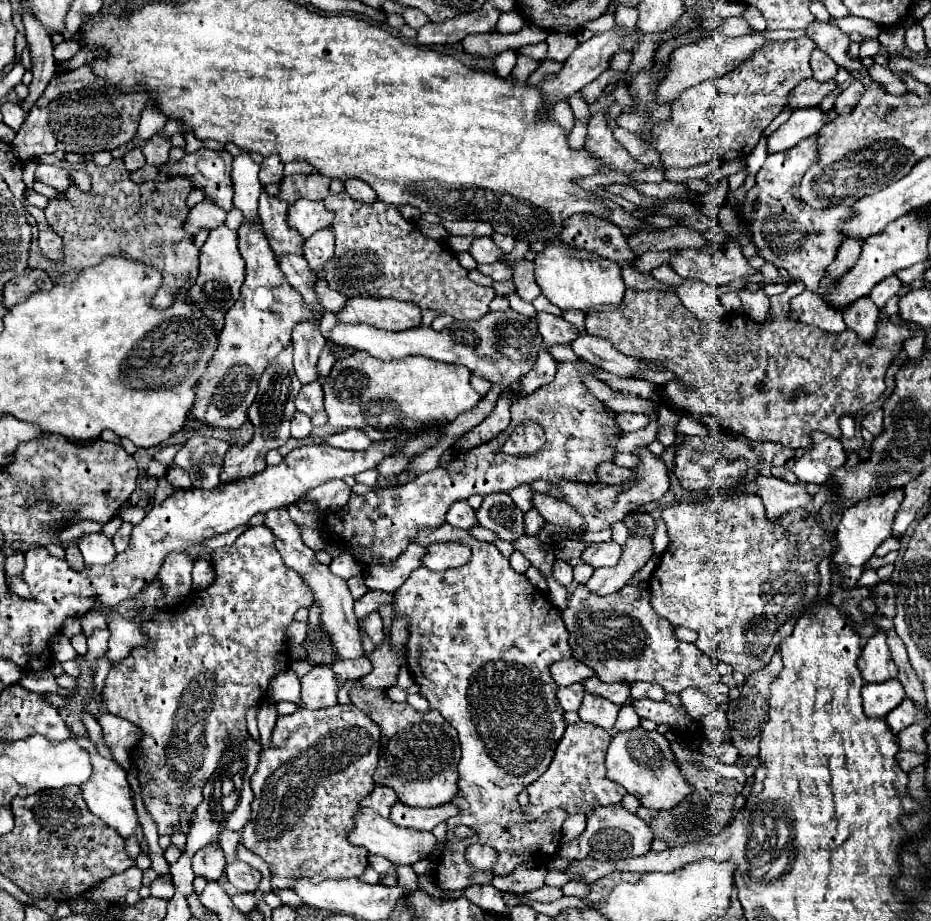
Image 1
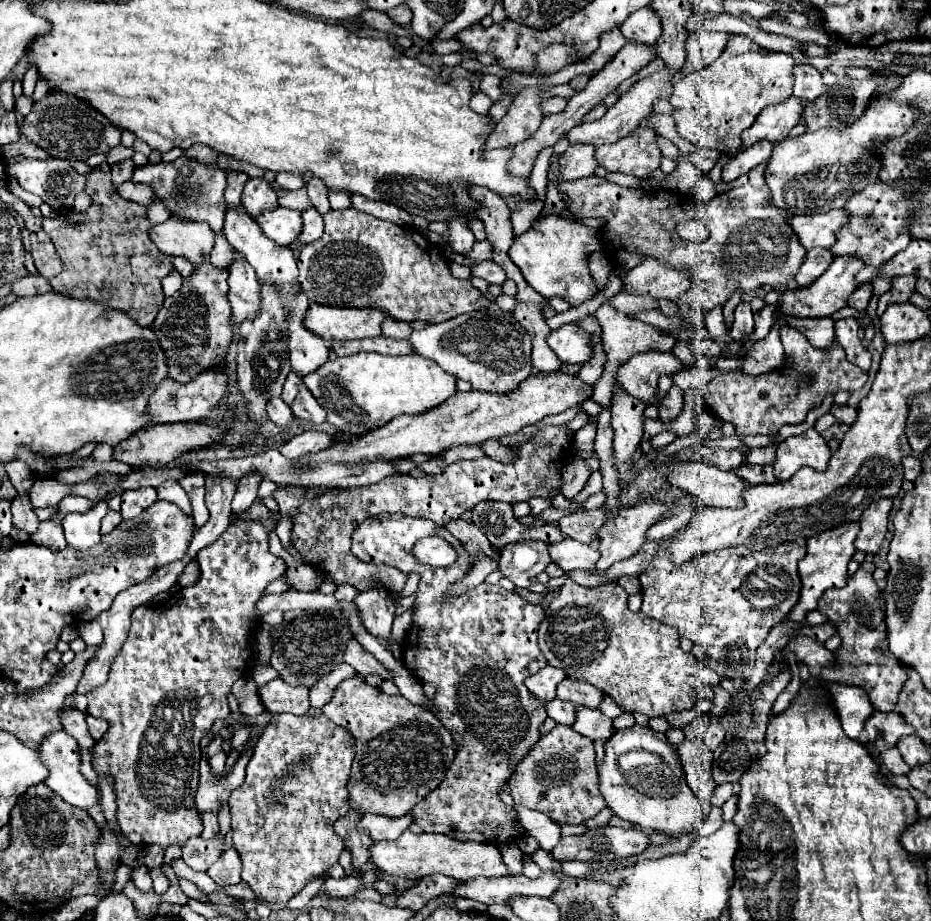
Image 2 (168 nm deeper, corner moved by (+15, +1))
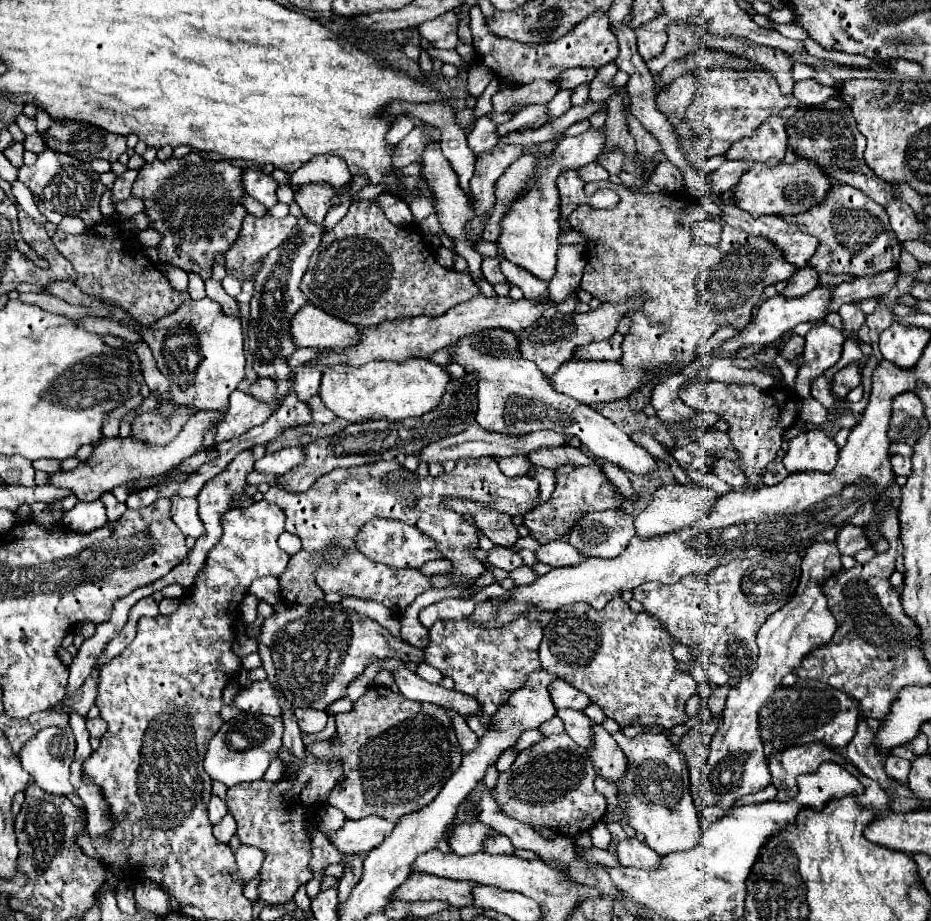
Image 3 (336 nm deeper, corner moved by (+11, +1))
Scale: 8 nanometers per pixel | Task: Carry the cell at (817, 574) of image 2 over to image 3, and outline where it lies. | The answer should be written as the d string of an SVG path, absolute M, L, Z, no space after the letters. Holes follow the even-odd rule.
M833 542L813 544L801 564L801 578L795 596L781 610L771 614L757 634L759 658L757 668L751 676L741 678L727 696L727 706L723 710L723 722L717 734L711 738L707 766L703 766L703 786L701 796L705 806L719 806L721 810L731 810L737 800L747 794L755 794L769 786L771 774L765 762L763 744L759 738L759 710L767 698L777 690L781 678L801 664L811 650L831 642L837 622L827 608L827 598L821 592L825 578L831 578L841 570L837 546Z

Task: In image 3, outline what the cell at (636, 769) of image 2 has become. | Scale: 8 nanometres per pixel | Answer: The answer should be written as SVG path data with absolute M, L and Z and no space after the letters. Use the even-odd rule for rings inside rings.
M615 732L613 738L629 760L629 772L623 778L623 798L627 802L627 814L623 816L629 826L643 834L645 844L659 856L671 852L691 850L699 844L703 828L689 794L689 770L685 756L663 734L639 734L633 740Z

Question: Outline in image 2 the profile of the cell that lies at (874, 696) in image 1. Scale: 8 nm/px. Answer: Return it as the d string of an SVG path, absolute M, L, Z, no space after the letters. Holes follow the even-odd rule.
M825 684L829 698L837 710L841 726L845 734L857 740L863 732L865 720L873 714L873 704L869 696L859 686L845 686L845 684Z

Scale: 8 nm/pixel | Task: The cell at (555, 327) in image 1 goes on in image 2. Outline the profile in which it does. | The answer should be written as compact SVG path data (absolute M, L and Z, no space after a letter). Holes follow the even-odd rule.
M565 324L557 330L551 330L551 334L547 336L547 344L563 364L585 364L591 358L589 334L575 324Z

